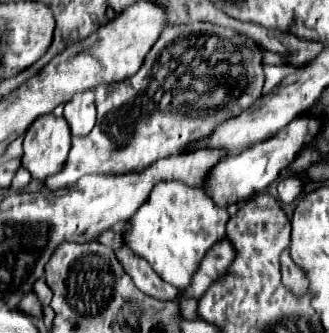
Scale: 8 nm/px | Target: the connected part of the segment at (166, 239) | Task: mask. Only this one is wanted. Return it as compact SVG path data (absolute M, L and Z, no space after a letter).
M161 181L153 187L153 191L149 193L147 201L137 209L137 213L129 219L129 229L125 231L125 239L127 239L127 247L133 249L137 255L141 255L143 259L149 261L149 265L171 285L175 285L177 289L183 289L189 285L193 273L197 271L201 259L205 257L207 249L225 235L225 225L229 221L229 213L227 209L217 207L213 201L209 201L209 197L197 189L197 187L189 187L181 181Z

